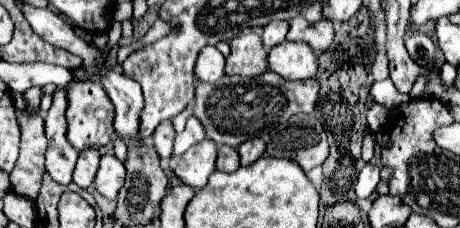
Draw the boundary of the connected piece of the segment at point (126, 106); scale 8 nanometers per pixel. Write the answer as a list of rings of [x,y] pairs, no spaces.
[[[106,67],[100,69],[100,83],[116,107],[114,117],[116,135],[124,139],[140,139],[138,135],[138,113],[142,109],[140,85],[134,79]]]

